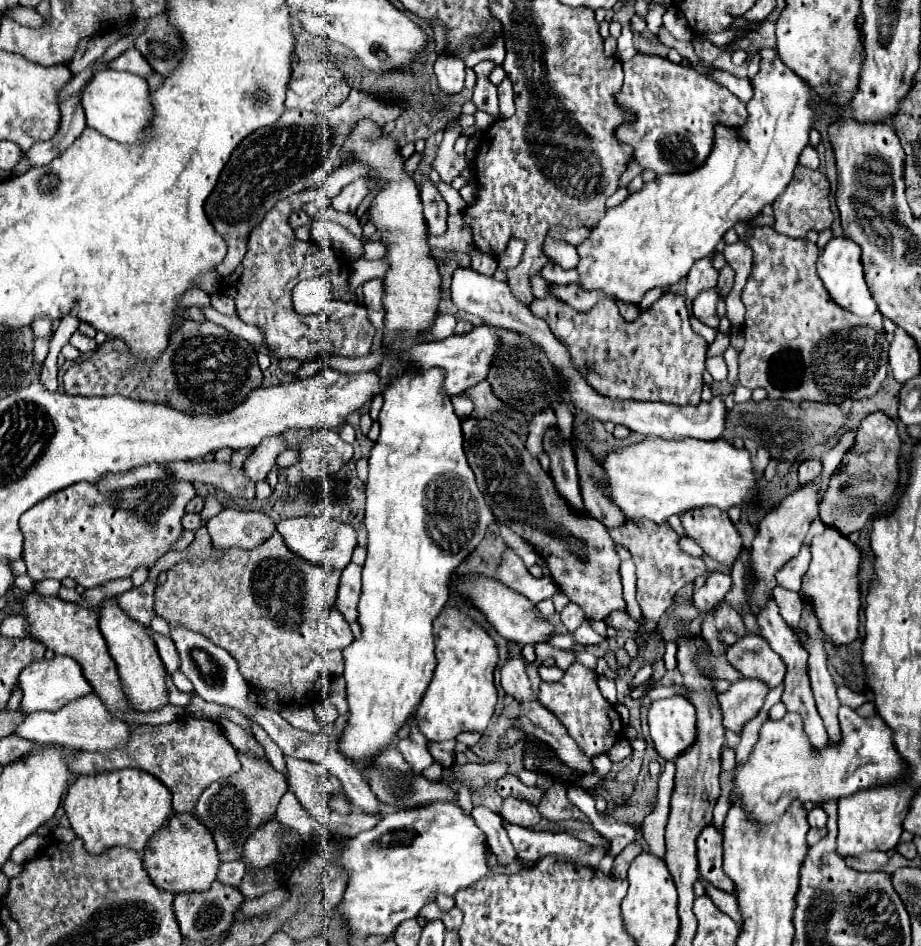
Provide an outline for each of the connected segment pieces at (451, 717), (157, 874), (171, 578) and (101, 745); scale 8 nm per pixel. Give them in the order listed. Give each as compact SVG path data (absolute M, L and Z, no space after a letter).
M454 607L442 610L433 622L433 633L438 665L432 683L416 709L420 731L432 741L456 739L462 731L482 733L488 727L498 701L498 691L494 687L494 669L498 665L496 643L470 615Z
M176 813L144 849L144 867L150 881L170 893L202 893L218 875L220 859L210 831L192 813Z
M274 531L264 545L254 549L226 549L216 563L176 563L168 571L168 581L154 593L156 615L170 627L186 627L226 649L238 661L242 677L252 687L276 691L284 705L314 705L326 697L332 681L332 675L324 667L324 653L330 650L326 650L322 635L328 611L336 601L340 573L334 567L320 567L300 559L300 555L294 555L286 547L282 535Z
M88 693L86 697L64 705L60 711L34 711L32 715L26 715L26 721L16 729L16 735L44 745L66 745L78 751L112 751L128 743L130 727L128 723L120 723L120 719L114 717L104 707L104 703L100 703L100 697L96 693Z

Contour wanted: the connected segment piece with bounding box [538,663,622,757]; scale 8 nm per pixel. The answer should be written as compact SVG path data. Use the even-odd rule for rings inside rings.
M576 663L570 669L566 669L564 677L556 683L542 683L540 685L540 695L538 695L540 703L544 707L548 707L548 711L552 711L558 721L568 729L570 737L578 743L578 747L588 755L588 757L596 757L606 753L614 741L620 737L620 715L616 713L616 709L602 697L596 681L594 681L594 673L588 671L584 665ZM610 729L614 729L614 735L610 735Z

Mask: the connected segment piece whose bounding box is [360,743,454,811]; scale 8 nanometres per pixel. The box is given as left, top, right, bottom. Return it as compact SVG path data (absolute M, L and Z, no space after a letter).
M392 743L392 747L388 751L384 751L384 755L380 755L380 759L376 759L376 763L372 763L372 767L368 767L368 771L360 771L360 775L368 781L372 793L376 795L376 799L380 799L384 805L400 811L400 809L420 809L424 805L432 805L436 801L454 801L454 789L444 781L430 781L424 775L412 775L412 771L408 771L408 763L404 763L404 757L396 751L396 743Z

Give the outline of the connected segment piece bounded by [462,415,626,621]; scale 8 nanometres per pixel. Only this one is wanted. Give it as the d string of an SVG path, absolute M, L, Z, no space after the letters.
M470 415L462 419L462 433L464 433L464 451L476 475L478 489L484 493L484 499L492 509L496 521L504 523L508 529L518 533L524 541L528 541L534 547L534 551L548 563L550 577L558 585L558 589L566 593L572 603L582 607L588 621L602 621L612 611L626 611L620 583L620 557L616 553L616 543L608 535L608 529L592 517L580 517L578 513L574 513L566 505L566 501L558 495L552 477L540 467L538 459L532 457L524 443L520 441L520 437L512 429L504 427L500 421Z

